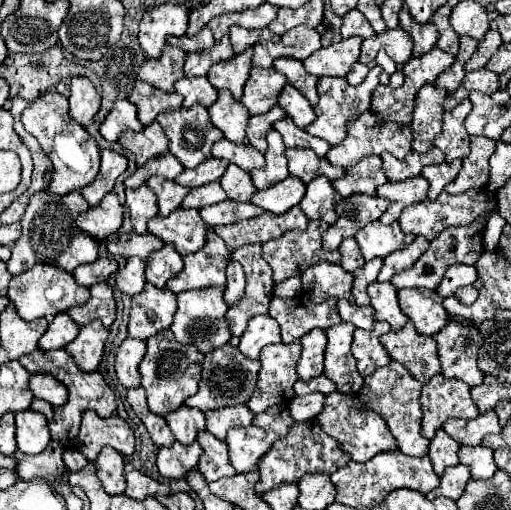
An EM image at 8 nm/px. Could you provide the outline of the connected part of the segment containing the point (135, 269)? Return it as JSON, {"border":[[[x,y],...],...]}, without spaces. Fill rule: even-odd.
{"border":[[[128,258],[126,266],[116,272],[116,284],[128,296],[140,294],[144,290],[144,284],[146,284],[144,262],[140,258]]]}

